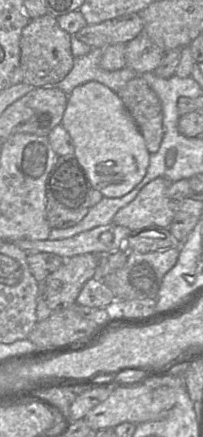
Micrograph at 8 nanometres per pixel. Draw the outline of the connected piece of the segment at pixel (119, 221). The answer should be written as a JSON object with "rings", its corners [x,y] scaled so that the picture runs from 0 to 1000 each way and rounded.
{"rings":[[[778,405],[719,421],[655,460],[567,490],[552,510],[645,529],[724,517],[833,522],[862,492],[862,462],[828,449],[837,419]]]}

